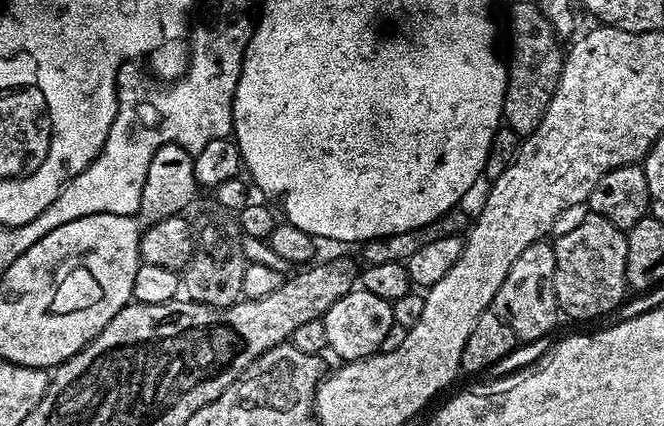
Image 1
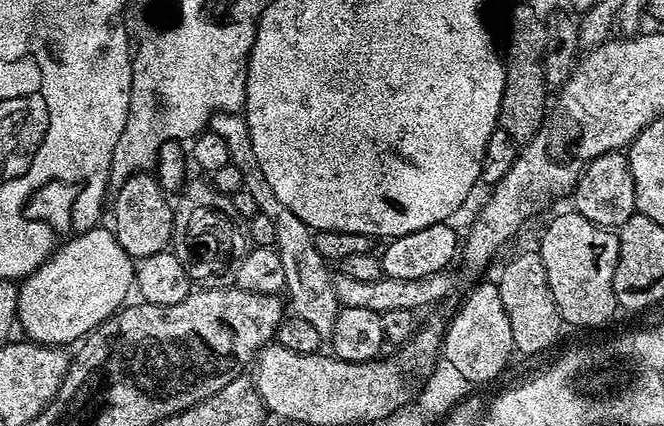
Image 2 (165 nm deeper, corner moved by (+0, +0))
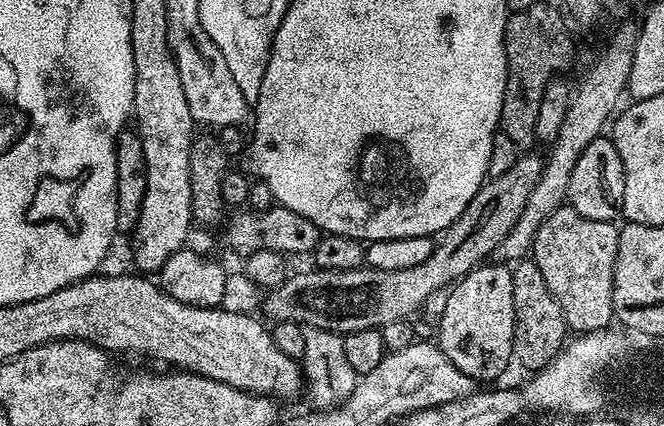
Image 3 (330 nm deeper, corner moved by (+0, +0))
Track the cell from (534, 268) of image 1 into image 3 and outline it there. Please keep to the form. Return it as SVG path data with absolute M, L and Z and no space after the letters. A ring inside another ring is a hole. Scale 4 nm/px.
M530 258L517 260L511 265L512 281L514 282L514 342L512 343L512 358L518 365L529 368L529 373L535 374L545 368L557 354L564 349L566 337L570 329L562 318L562 310L550 294L542 270Z

